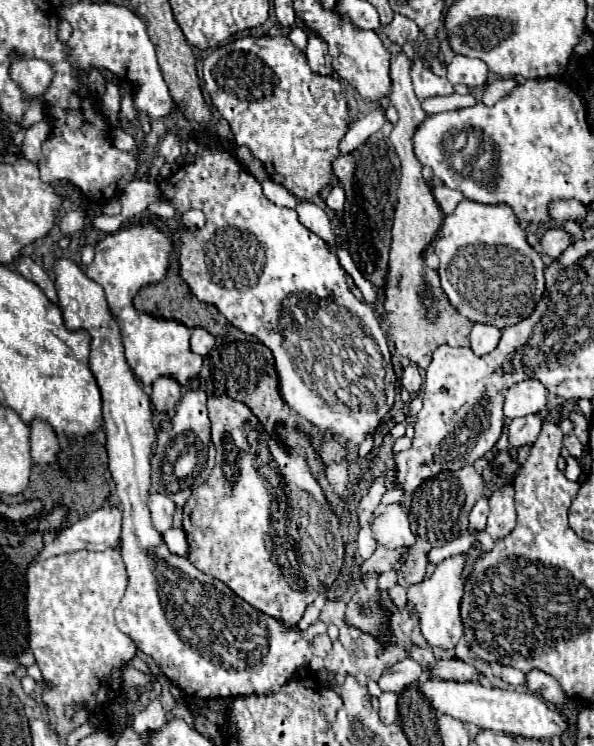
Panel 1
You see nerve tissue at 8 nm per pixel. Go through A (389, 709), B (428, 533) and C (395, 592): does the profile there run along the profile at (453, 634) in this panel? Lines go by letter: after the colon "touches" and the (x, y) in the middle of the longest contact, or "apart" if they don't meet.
A: apart
B: touches (416, 583)
C: touches (406, 597)

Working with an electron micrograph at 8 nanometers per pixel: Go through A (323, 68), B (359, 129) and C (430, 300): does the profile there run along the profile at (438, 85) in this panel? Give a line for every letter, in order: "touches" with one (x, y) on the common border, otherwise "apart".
A: apart
B: apart
C: touches (411, 79)

